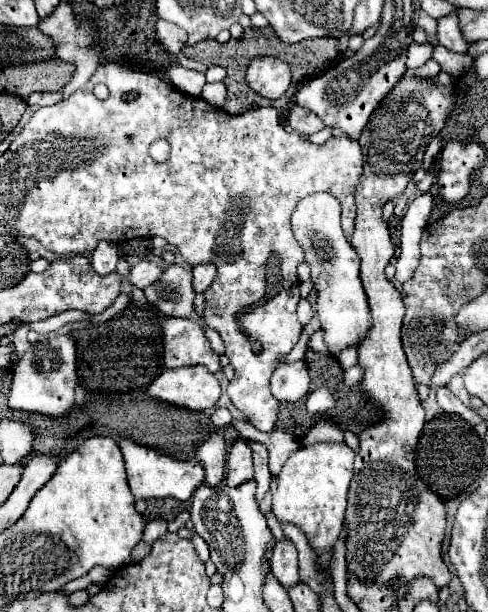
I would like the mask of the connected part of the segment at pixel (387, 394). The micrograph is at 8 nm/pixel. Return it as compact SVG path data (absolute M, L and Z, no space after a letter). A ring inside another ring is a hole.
M403 74L397 86L385 94L383 102L371 114L359 144L365 154L365 166L361 174L361 182L355 190L355 204L357 204L357 218L355 218L355 232L351 236L351 246L361 258L361 280L363 288L369 298L369 308L373 316L373 328L365 342L359 344L359 364L365 368L365 376L361 380L363 392L381 406L385 412L379 424L369 426L361 432L359 452L355 458L355 474L349 488L349 506L345 520L349 524L349 538L347 538L347 568L357 574L361 582L379 582L399 586L399 582L411 582L417 576L429 576L437 588L443 588L451 580L451 572L441 556L441 544L445 538L445 502L425 486L425 482L417 474L415 466L415 446L419 434L426 423L425 410L419 404L419 396L415 392L415 382L405 360L405 352L401 346L401 324L405 316L405 304L401 292L385 278L385 266L393 258L393 244L389 236L387 222L383 220L383 206L387 200L397 198L409 180L413 178L415 170L421 168L425 146L441 132L449 112L455 106L455 96L451 86L441 86L435 78L423 78L419 74Z

